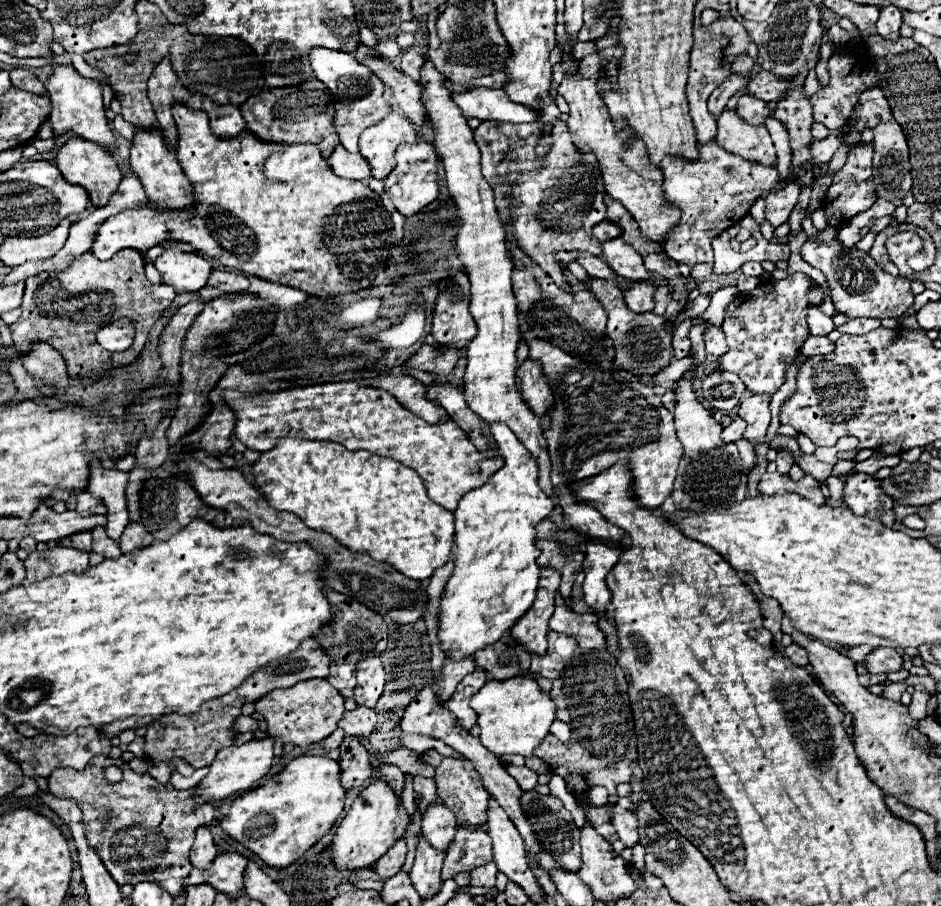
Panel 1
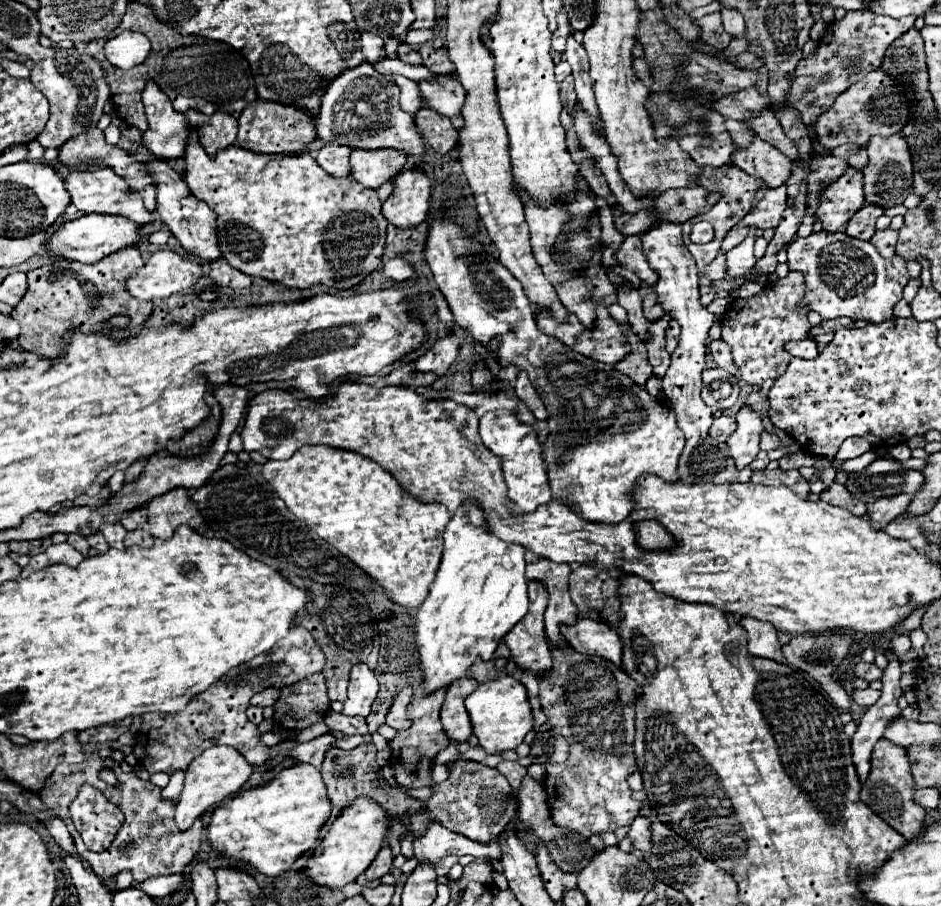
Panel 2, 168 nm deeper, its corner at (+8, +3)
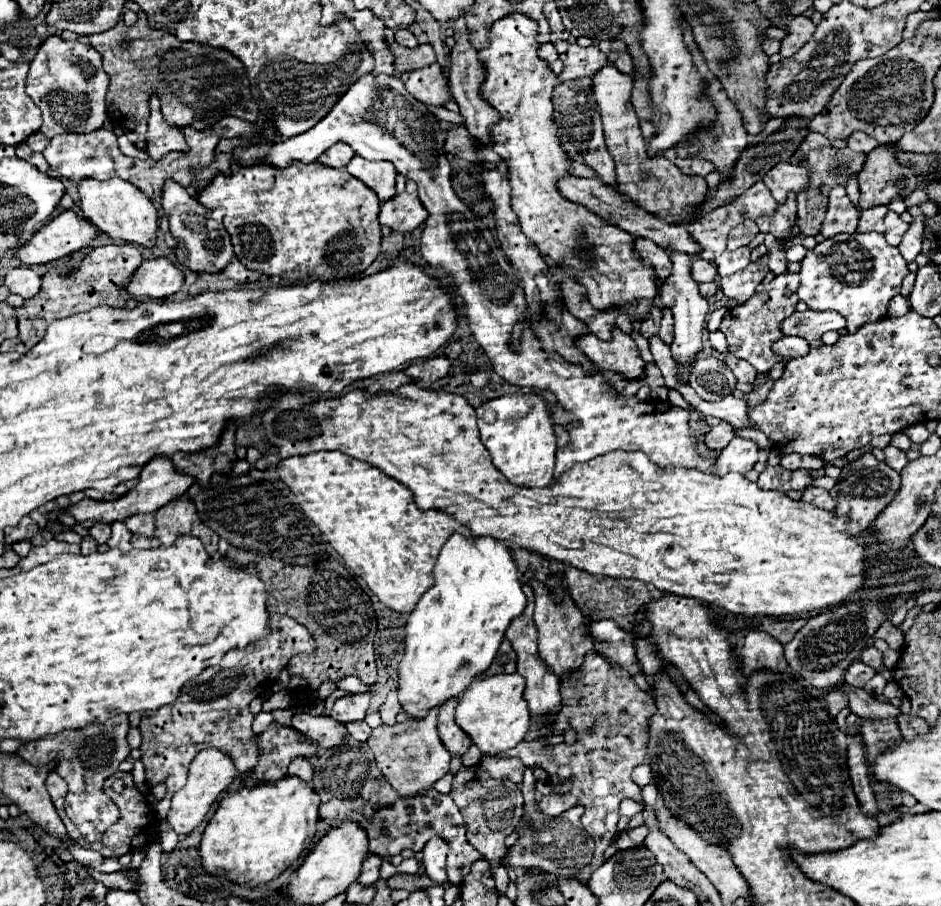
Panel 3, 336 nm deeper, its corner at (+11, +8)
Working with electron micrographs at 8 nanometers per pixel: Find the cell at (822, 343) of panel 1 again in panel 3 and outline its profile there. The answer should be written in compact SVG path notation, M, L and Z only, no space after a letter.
M782 336L780 340L774 342L774 352L780 354L782 358L790 360L790 358L806 356L806 352L810 352L810 346L806 340L798 338L798 336Z

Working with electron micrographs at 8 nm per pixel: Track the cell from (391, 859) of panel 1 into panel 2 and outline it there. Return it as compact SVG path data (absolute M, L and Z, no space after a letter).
M383 847L383 849L379 851L379 855L375 857L375 861L369 865L369 869L365 871L363 879L365 879L365 881L381 879L385 873L389 873L389 869L391 869L391 863L393 863L391 849L389 849L389 847Z

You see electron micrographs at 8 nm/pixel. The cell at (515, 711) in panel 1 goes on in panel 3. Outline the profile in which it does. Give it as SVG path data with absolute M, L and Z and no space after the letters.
M514 674L490 676L484 680L474 680L462 694L456 708L456 724L472 738L482 754L498 754L514 748L530 728L530 710L522 696L524 680Z

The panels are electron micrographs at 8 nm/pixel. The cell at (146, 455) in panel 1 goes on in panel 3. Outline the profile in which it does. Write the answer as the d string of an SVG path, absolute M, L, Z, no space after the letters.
M134 514L124 520L130 532L142 534L142 536L154 536L154 516L152 514Z

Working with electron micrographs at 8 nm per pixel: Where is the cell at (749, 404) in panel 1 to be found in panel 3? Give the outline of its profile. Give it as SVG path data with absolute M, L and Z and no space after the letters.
M734 436L730 444L720 452L714 468L718 476L724 476L728 472L740 472L746 474L754 462L758 460L758 446L752 440L746 440L742 436Z

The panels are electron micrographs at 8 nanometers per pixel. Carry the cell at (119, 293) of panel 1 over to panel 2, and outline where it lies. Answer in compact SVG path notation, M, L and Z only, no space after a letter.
M123 247L97 263L85 265L79 261L57 259L51 265L33 269L27 273L29 289L13 309L11 317L21 325L19 347L23 351L37 353L41 357L57 357L63 351L61 337L71 329L81 329L83 333L95 333L103 329L107 319L113 315L127 315L131 319L129 331L139 331L147 317L151 315L153 303L135 299L127 291L127 279L139 267L145 265L145 259L137 247Z

